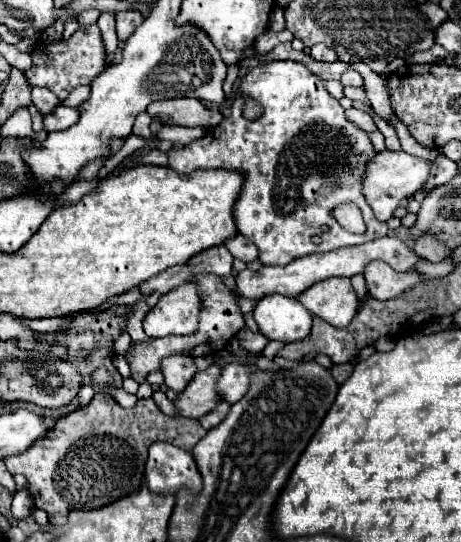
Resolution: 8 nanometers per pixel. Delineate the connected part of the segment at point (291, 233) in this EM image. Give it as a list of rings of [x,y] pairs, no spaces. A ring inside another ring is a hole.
[[[278,60],[250,68],[250,72],[242,78],[240,88],[242,96],[236,96],[232,114],[224,118],[216,128],[208,130],[200,140],[190,142],[188,148],[170,152],[168,166],[184,174],[190,174],[198,168],[228,168],[246,172],[246,184],[242,188],[242,196],[238,198],[234,218],[238,220],[238,232],[258,246],[260,262],[264,266],[286,266],[294,258],[302,258],[316,252],[328,252],[342,246],[356,246],[386,236],[388,224],[376,220],[372,208],[368,206],[362,194],[366,164],[376,156],[376,150],[368,138],[368,132],[364,132],[346,118],[340,100],[330,96],[324,82],[300,62]],[[244,94],[252,102],[262,106],[260,118],[244,118]],[[346,202],[354,202],[362,210],[366,222],[364,234],[350,234],[336,222],[332,212],[336,206]]]

